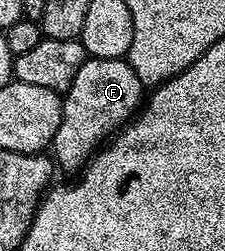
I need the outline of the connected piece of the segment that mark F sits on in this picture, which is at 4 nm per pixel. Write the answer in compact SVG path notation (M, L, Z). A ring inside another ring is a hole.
M86 58L63 95L61 124L51 144L51 151L57 154L56 162L61 162L65 167L80 168L94 154L98 144L114 129L120 128L142 106L141 90L141 78L124 58Z

